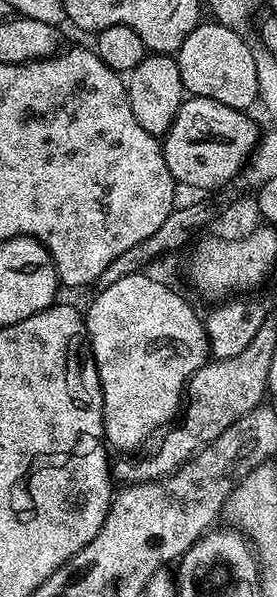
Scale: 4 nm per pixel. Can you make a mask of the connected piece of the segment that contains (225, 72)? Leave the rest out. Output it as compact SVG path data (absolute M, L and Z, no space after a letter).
M209 24L196 26L178 48L176 60L183 90L196 97L216 99L216 103L224 103L233 109L253 110L254 101L256 105L259 95L252 45L246 42L243 34L233 32L226 25Z

